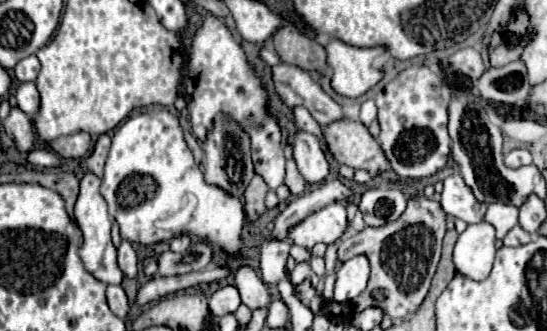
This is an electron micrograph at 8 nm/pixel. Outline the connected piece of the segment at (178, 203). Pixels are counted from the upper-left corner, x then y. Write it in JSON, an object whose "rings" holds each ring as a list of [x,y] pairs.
{"rings":[[[169,111],[139,113],[117,129],[105,163],[101,195],[109,205],[109,215],[119,223],[121,237],[131,243],[153,245],[181,235],[195,235],[199,239],[213,239],[219,235],[219,245],[215,247],[235,257],[239,263],[233,275],[241,301],[249,309],[269,305],[267,289],[257,277],[257,271],[249,263],[243,263],[241,231],[247,221],[243,201],[205,181],[203,171],[181,135],[177,117]]]}

